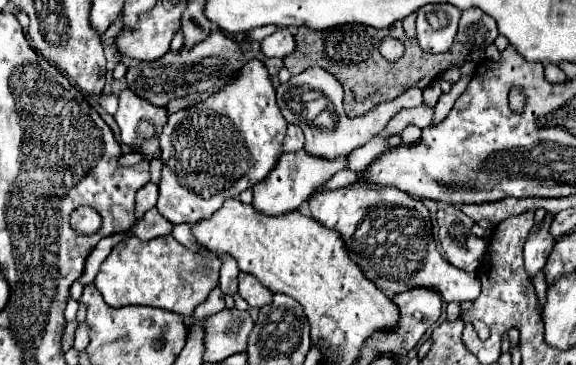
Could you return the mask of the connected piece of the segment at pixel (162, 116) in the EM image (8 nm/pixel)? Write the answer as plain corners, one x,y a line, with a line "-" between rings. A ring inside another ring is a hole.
122,89
120,107
118,107
114,119
120,127
120,141
124,145
132,147
138,153
144,153
146,159
158,159
160,157
160,135
162,135
164,125
168,121
164,107
156,107
152,103
146,103
144,99
134,95
130,89

